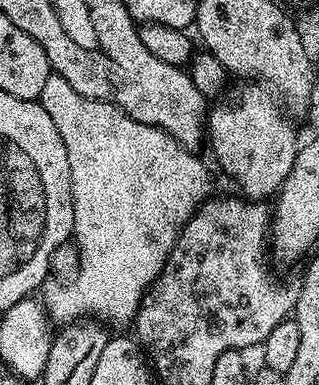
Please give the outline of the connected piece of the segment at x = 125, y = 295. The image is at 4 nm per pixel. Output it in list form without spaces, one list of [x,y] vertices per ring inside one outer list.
[[[50,76],[48,83],[44,83],[40,100],[44,111],[52,115],[52,123],[56,123],[60,139],[64,139],[64,147],[68,151],[74,200],[72,241],[78,244],[78,274],[74,281],[61,285],[53,279],[47,280],[40,300],[49,320],[54,323],[74,323],[85,317],[102,323],[133,322],[143,295],[160,275],[176,243],[178,231],[186,226],[186,220],[198,206],[211,196],[210,173],[197,157],[197,152],[185,149],[163,129],[140,123],[107,101],[80,95],[68,79]]]

